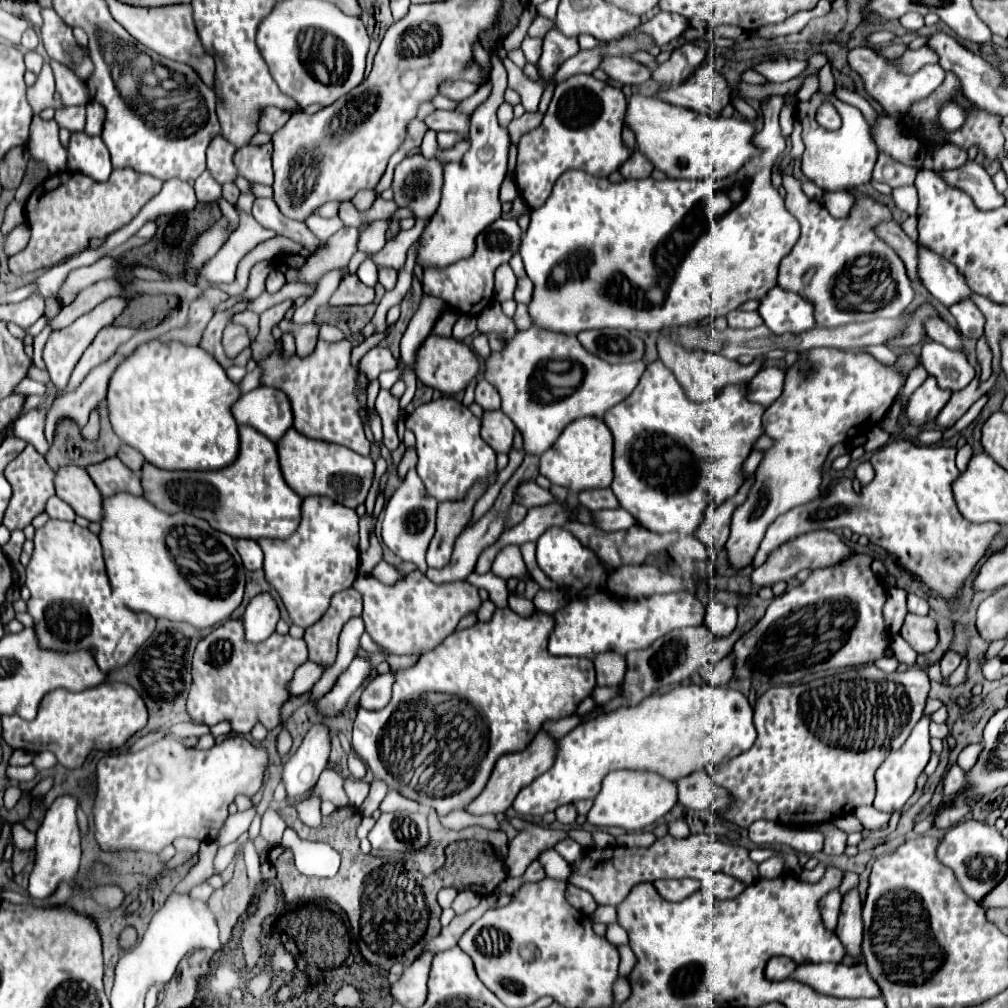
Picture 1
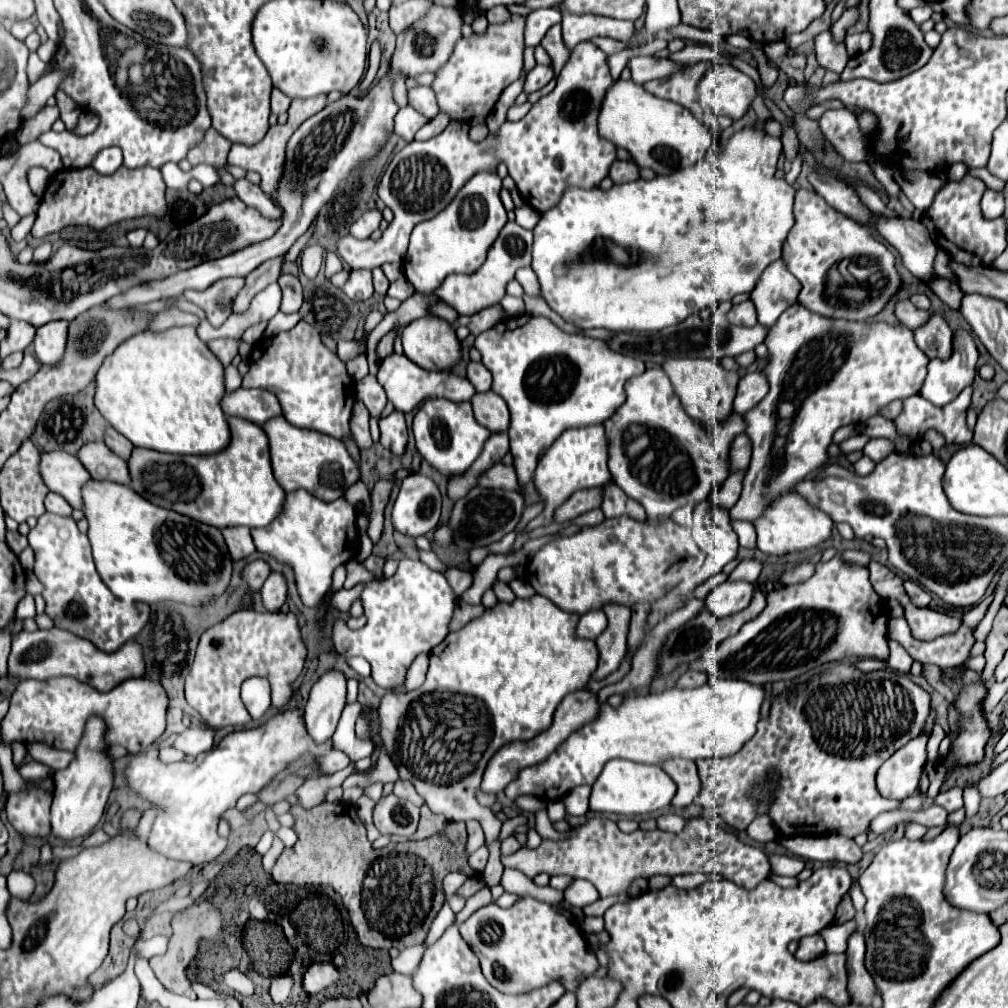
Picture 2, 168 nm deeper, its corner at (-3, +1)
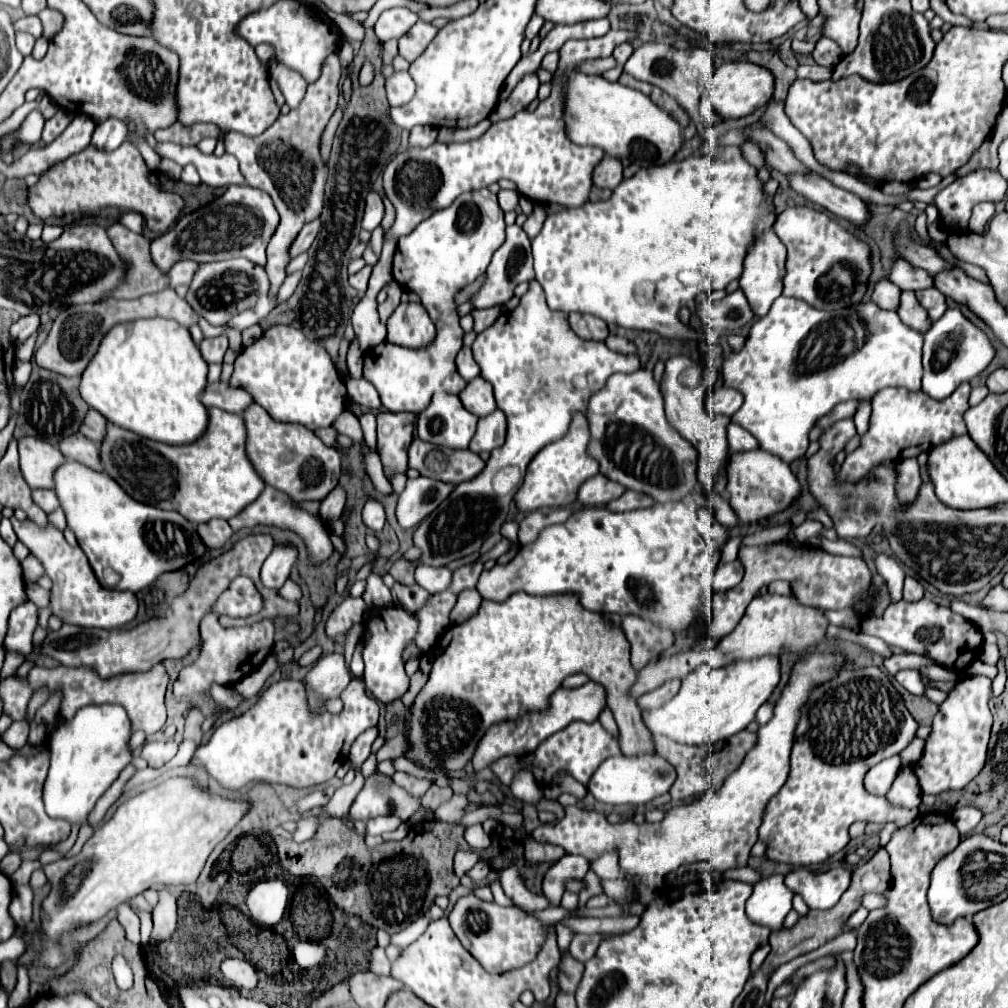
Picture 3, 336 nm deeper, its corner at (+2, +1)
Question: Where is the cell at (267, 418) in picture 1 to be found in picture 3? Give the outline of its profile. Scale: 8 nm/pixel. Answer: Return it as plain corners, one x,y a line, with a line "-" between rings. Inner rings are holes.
216,382
206,386
202,402
206,408
220,408
232,414
242,414
250,404
254,404
254,398
242,388
232,388
228,382

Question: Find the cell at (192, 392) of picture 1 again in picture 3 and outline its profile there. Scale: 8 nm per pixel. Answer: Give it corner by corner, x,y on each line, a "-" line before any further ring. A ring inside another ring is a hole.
154,318
118,324
118,328
110,330
110,336
106,336
106,340
102,340
102,348
98,348
98,356
94,356
82,374
80,394
86,404
98,410
108,422
154,442
182,446
202,438
208,428
208,408
200,400
206,384
208,364
202,360
190,332
174,320

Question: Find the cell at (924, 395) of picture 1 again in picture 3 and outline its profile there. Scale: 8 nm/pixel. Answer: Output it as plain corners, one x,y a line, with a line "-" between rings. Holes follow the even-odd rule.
950,308
944,312
940,320
934,322
934,328
924,336
924,378
922,378
922,392
932,400
948,398
962,382
968,382
976,374
980,374
990,360
994,358
994,348
988,336
970,324
958,308

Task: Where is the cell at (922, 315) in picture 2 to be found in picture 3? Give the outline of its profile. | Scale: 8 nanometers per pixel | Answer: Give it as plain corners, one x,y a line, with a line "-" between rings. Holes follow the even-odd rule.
882,280
882,282
876,284
872,300
882,310
898,312
898,308
900,308
900,294
902,294
902,290
896,284
890,284
890,280

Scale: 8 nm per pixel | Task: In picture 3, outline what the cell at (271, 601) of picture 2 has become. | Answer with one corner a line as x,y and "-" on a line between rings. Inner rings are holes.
274,546
272,554
266,558
262,566
262,584
266,588
278,590
284,586
284,582
290,576
292,564
296,562
296,550
294,548
284,548
284,546

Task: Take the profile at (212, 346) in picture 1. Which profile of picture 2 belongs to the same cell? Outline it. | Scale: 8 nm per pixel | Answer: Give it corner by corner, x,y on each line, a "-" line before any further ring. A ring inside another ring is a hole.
279,256
279,258
275,258
275,260
267,260
267,262
263,262
259,268
255,268
255,270
247,276
245,288
239,292
237,300
233,302
233,310
235,310
235,312
243,312
243,310
249,306
251,298
253,298
257,292
261,292
263,288
267,288
271,282
277,282
277,278
281,276
283,260
285,260
285,256

